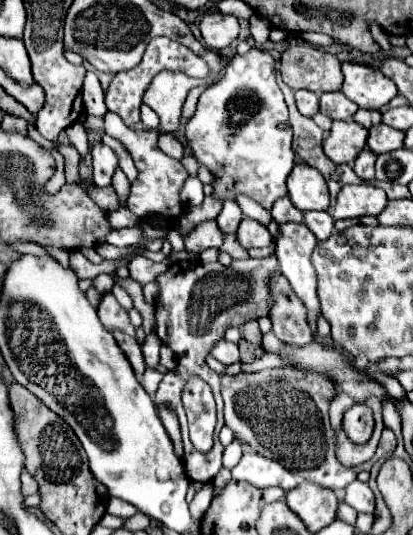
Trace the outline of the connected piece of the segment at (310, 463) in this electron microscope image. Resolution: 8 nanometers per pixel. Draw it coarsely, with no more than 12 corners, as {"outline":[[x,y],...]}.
{"outline":[[291,367],[225,375],[241,443],[327,489],[335,459],[335,383]]}

